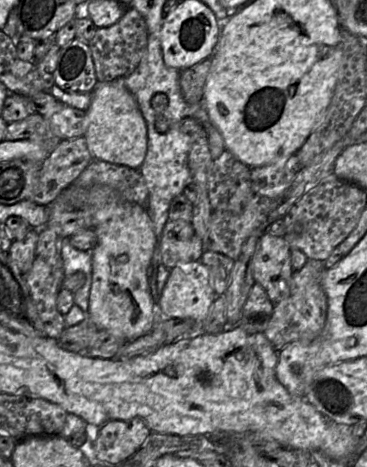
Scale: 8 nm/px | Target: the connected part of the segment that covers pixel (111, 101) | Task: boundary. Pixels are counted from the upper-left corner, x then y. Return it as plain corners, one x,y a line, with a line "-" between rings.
121,80
97,82
86,113
86,140
92,160
139,170
147,151
147,126
134,96

